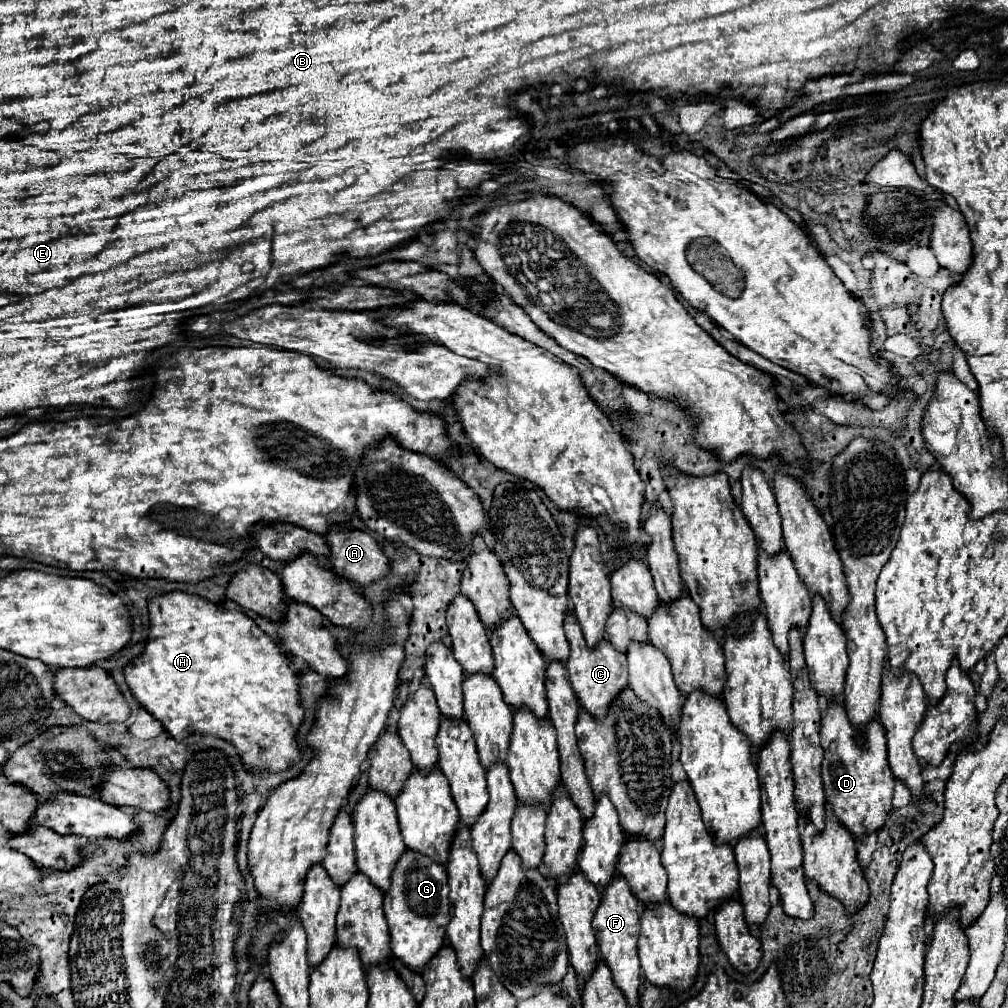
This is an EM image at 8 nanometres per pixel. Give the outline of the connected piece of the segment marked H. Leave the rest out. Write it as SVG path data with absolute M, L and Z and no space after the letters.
M165 591L149 597L147 611L151 637L143 643L143 653L123 669L133 697L159 719L175 739L185 739L191 733L221 737L237 747L241 761L251 769L269 769L277 773L293 765L299 759L295 733L303 721L297 691L299 681L275 641L243 611L229 611L219 603L183 591Z

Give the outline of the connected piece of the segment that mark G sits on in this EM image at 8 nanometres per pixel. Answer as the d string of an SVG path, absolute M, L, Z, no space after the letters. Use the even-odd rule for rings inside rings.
M407 849L395 863L391 873L391 887L383 893L383 909L389 923L393 955L415 971L425 969L429 959L445 943L445 927L451 919L447 891L445 867L425 857L423 853Z

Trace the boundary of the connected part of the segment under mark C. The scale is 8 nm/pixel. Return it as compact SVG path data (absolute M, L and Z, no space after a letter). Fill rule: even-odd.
M571 611L565 615L565 635L571 647L569 661L565 663L565 667L567 667L573 691L579 697L581 707L587 709L591 715L595 715L597 719L601 719L605 717L605 709L611 705L613 697L623 687L627 687L627 657L625 653L617 651L607 639L599 641L595 647L587 647L581 627L577 623L577 617Z

